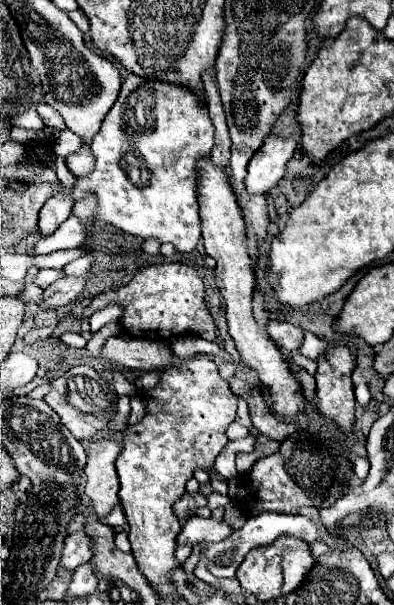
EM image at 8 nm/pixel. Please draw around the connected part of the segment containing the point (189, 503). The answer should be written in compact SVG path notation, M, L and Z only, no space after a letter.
M184 493L182 499L174 503L174 513L176 513L178 519L186 519L192 511L196 511L200 507L206 507L206 497L204 495L200 495L200 493L194 493L194 495Z

